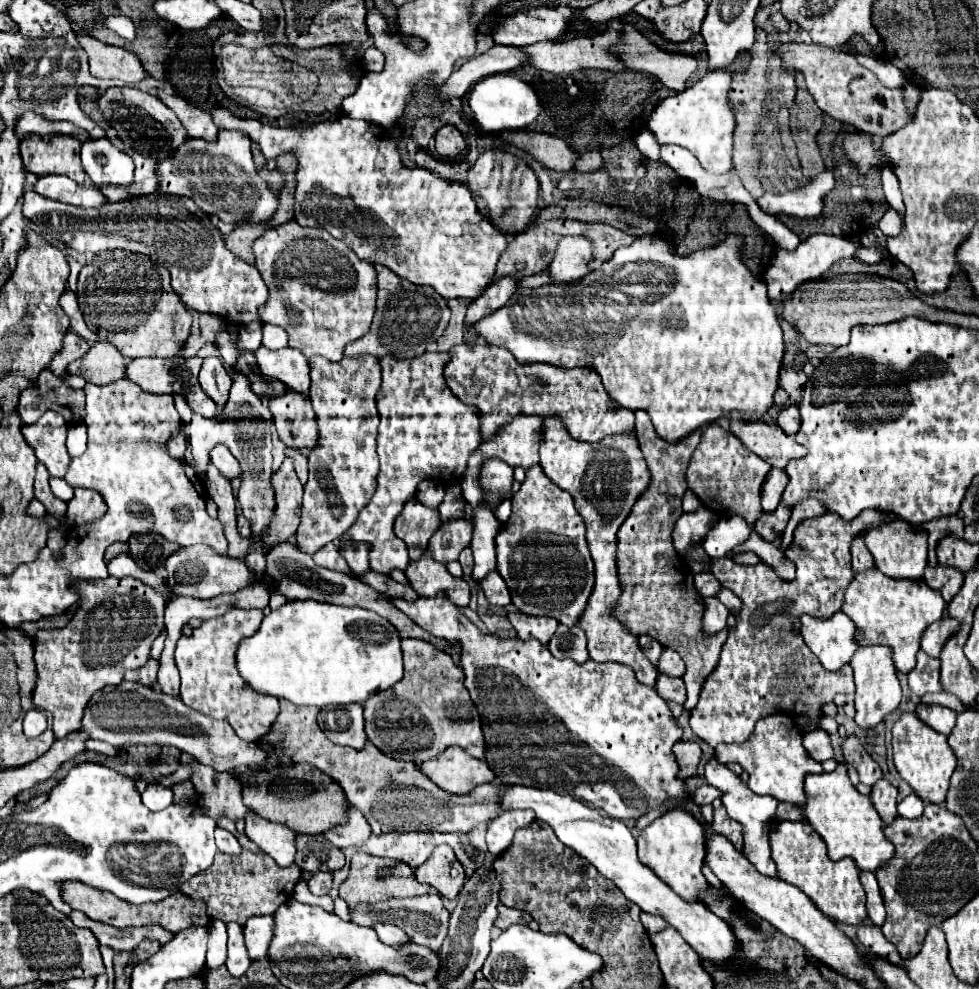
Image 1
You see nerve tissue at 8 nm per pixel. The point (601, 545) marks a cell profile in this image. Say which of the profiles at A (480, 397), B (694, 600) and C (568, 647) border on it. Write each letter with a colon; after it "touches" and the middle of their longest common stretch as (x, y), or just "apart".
A: touches (579, 440)
B: touches (616, 538)
C: touches (586, 639)

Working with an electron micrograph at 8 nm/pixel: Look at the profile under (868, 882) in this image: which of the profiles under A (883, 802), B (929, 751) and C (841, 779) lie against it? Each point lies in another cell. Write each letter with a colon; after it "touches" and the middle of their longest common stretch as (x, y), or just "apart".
A: apart
B: apart
C: touches (867, 871)

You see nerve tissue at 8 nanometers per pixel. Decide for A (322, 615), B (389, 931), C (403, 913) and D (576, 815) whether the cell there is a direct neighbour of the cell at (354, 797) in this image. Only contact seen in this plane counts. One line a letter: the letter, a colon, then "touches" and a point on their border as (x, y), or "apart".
A: touches (299, 705)
B: apart
C: apart
D: touches (500, 798)

